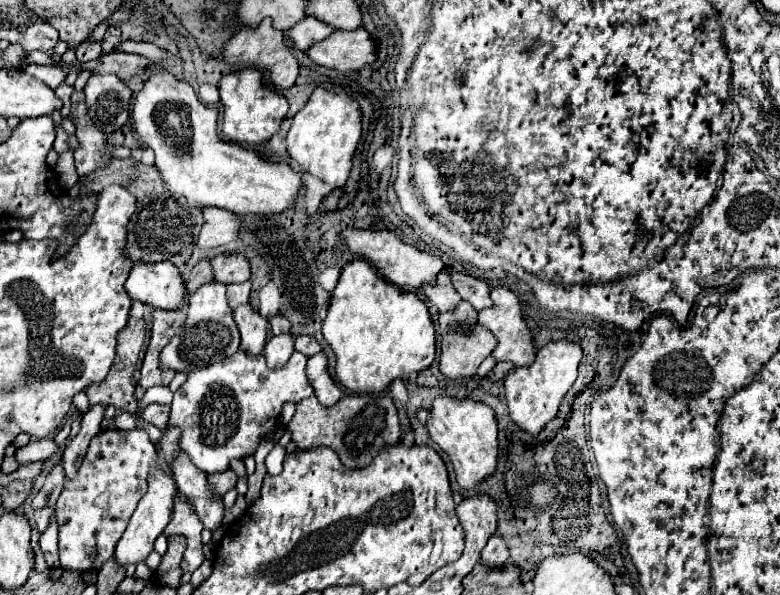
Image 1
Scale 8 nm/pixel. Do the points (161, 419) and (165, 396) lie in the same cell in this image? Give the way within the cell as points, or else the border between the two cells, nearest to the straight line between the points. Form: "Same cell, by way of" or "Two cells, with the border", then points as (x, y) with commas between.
Two cells, with the border (139, 413), (143, 411), (143, 409), (148, 404), (160, 403), (163, 405), (171, 406)

